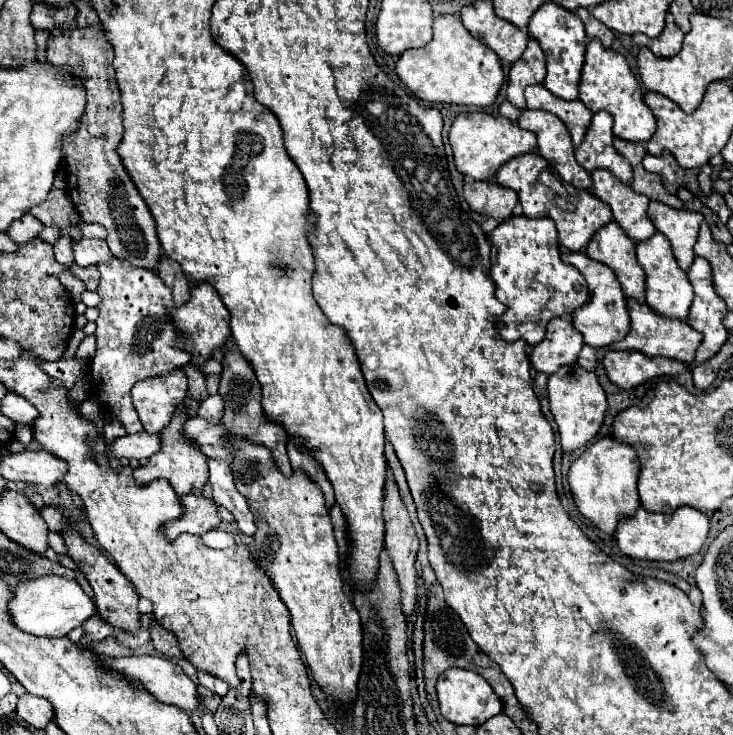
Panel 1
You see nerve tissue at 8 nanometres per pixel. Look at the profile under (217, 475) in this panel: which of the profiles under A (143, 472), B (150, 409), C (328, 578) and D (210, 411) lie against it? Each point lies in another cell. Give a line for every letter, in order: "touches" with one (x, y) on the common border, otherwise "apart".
A: touches (208, 469)
B: apart
C: touches (239, 491)
D: apart

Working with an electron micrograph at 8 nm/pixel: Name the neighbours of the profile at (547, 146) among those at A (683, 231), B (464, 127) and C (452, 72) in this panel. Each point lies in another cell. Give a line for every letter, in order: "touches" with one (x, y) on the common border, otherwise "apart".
A: apart
B: touches (530, 131)
C: apart

